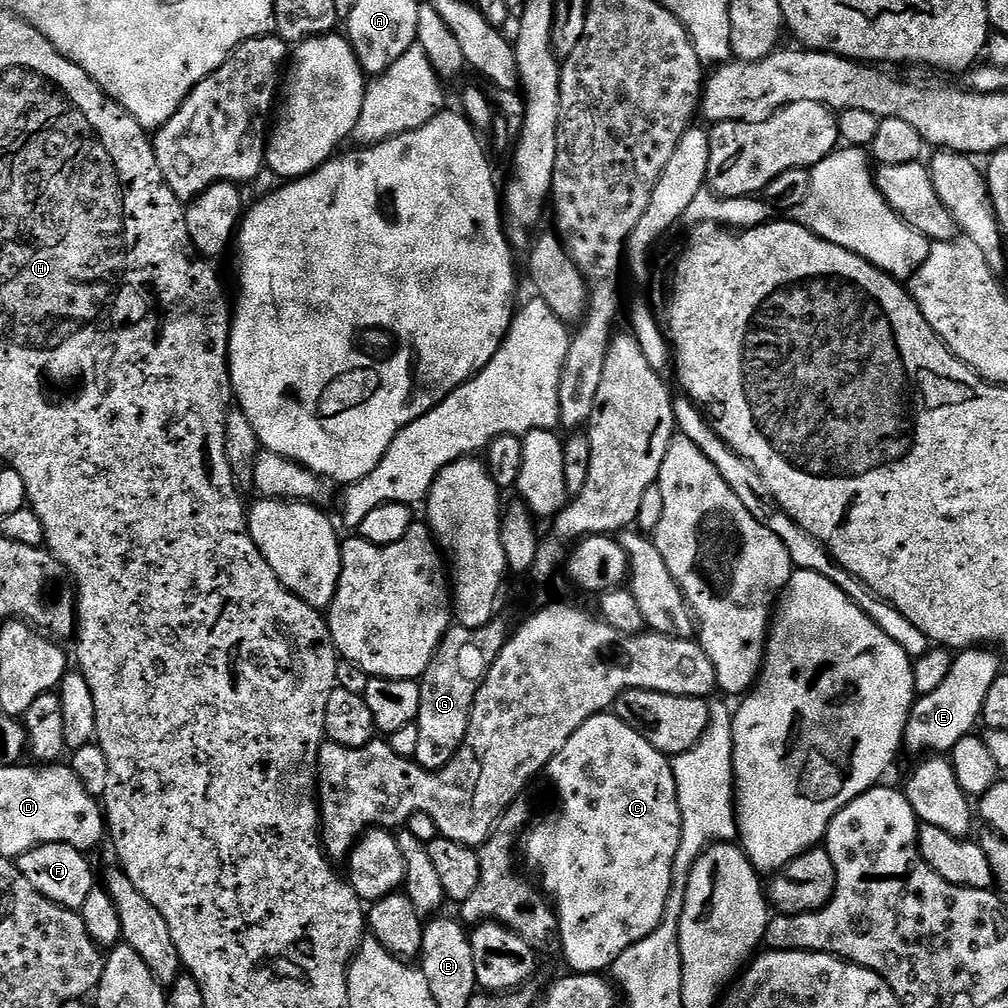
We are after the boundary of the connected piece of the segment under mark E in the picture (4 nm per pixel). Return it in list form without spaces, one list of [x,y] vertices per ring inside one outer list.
[[[983,647],[965,648],[963,651],[955,653],[949,676],[936,690],[921,695],[912,706],[912,715],[908,717],[908,725],[904,731],[903,747],[912,752],[924,752],[920,754],[948,754],[962,738],[973,735],[977,731],[976,723],[981,723],[984,715],[984,699],[986,694],[994,686],[996,679],[1002,675],[1002,663],[999,655],[984,652]]]

